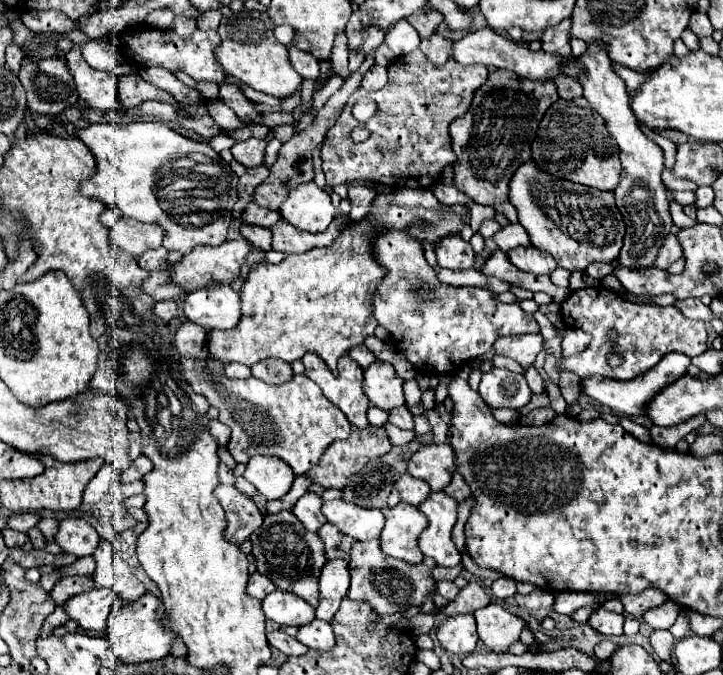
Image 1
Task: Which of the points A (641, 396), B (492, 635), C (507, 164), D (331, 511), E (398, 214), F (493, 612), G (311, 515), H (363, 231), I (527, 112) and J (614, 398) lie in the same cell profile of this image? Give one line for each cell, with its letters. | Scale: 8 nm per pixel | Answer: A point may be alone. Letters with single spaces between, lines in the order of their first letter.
A J
B F
C I
D
E H
G

